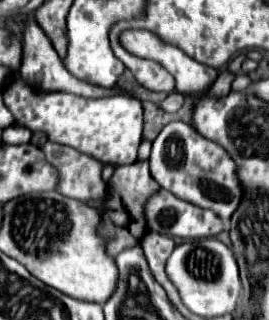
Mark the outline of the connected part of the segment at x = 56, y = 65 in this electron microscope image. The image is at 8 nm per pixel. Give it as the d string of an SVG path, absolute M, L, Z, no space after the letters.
M33 18L27 20L27 28L25 28L25 38L23 38L23 58L21 58L21 66L19 66L19 74L17 74L23 82L27 82L29 86L33 88L39 88L43 92L49 92L49 90L57 90L57 92L71 92L71 94L79 94L86 98L100 98L106 96L113 96L117 94L132 95L131 91L127 91L121 87L114 88L97 88L97 86L91 86L87 82L81 82L77 80L75 76L71 76L61 58L57 56L53 44L49 42L49 38L45 36L45 32L37 26L37 22Z

